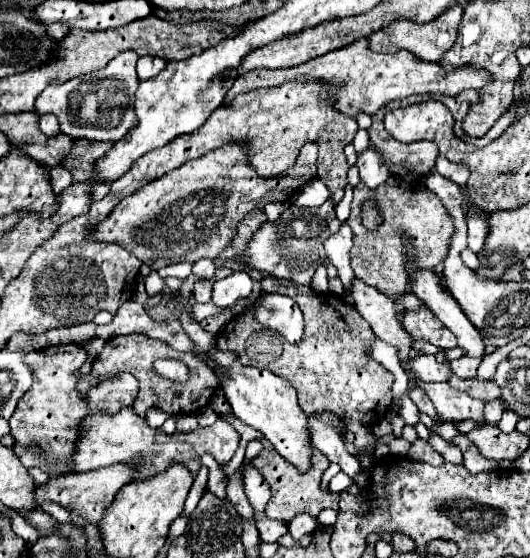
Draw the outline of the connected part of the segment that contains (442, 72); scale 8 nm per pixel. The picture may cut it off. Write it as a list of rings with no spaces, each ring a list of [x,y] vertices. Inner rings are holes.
[[[356,40],[340,50],[332,50],[324,56],[318,56],[314,60],[308,60],[304,64],[298,64],[294,68],[286,68],[286,70],[256,70],[252,74],[244,74],[244,78],[238,78],[232,88],[228,90],[224,104],[232,102],[232,96],[242,94],[242,92],[250,92],[256,88],[272,88],[272,86],[280,86],[286,80],[314,80],[314,78],[322,78],[326,82],[332,82],[332,92],[336,96],[336,108],[350,116],[356,118],[360,112],[364,114],[376,114],[384,104],[388,104],[390,100],[402,100],[408,98],[412,94],[444,94],[444,96],[458,96],[462,90],[468,88],[476,88],[480,90],[482,86],[486,86],[492,80],[492,74],[488,70],[482,70],[478,66],[460,66],[454,70],[446,70],[442,68],[438,62],[428,62],[428,60],[420,60],[416,58],[412,52],[408,50],[398,50],[394,54],[378,54],[372,52],[368,46],[368,40]]]

